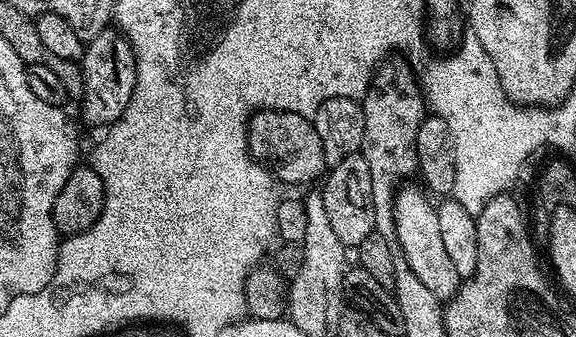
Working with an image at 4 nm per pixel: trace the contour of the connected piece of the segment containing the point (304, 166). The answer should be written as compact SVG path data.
M259 109L250 116L246 142L250 156L261 163L279 184L310 183L327 170L324 145L320 145L314 124L305 115Z

